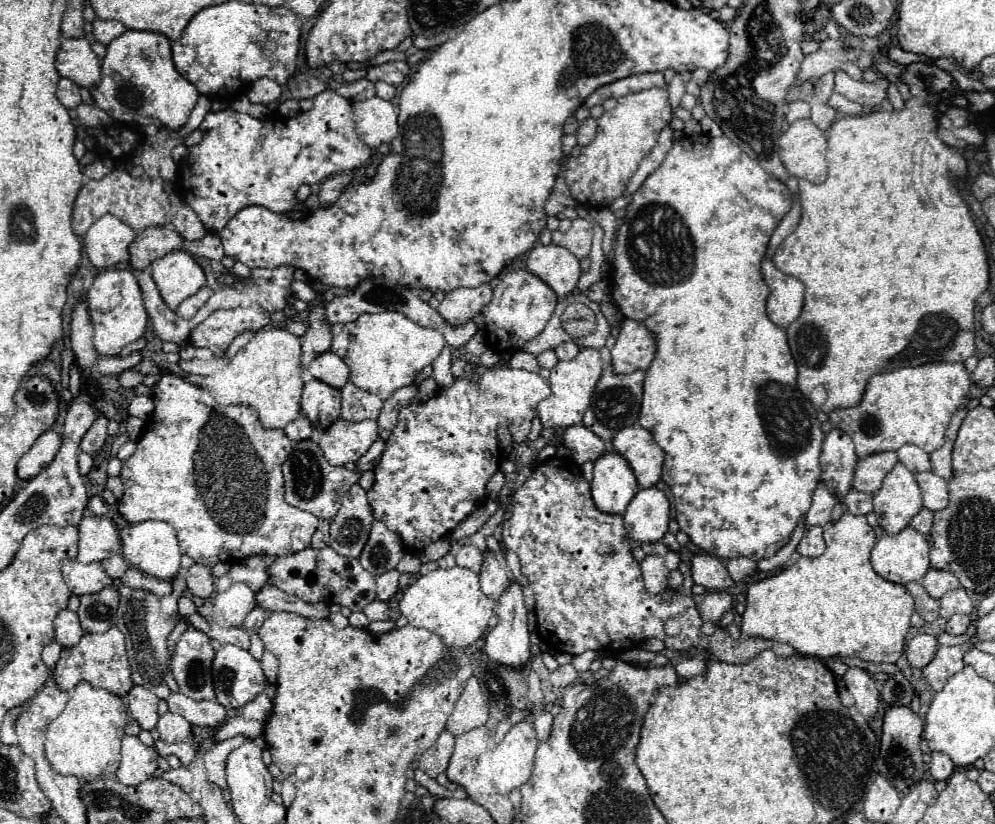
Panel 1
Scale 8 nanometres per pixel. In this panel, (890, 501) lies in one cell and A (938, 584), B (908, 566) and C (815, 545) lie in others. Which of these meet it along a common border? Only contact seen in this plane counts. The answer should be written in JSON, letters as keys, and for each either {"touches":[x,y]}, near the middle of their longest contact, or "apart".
{"A":"apart","B":{"touches":[896,532]},"C":"apart"}

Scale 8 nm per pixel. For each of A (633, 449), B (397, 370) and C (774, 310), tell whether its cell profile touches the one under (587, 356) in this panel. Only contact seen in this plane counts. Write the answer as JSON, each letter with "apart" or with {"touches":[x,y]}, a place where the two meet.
{"A":"apart","B":"apart","C":"apart"}

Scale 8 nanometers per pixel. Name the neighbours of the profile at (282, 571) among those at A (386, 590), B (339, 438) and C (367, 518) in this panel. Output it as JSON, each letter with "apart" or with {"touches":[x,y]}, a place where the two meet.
{"A":{"touches":[375,587]},"B":"apart","C":{"touches":[341,554]}}

